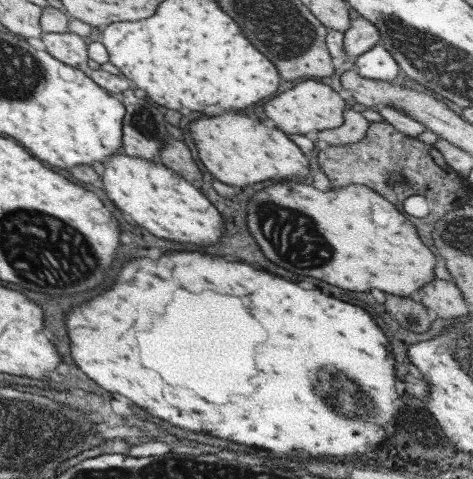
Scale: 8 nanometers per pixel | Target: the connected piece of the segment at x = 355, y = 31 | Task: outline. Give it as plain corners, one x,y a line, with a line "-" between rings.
363,17
351,21
350,28
345,30
343,45
346,56
356,58
371,49
379,41
380,31

